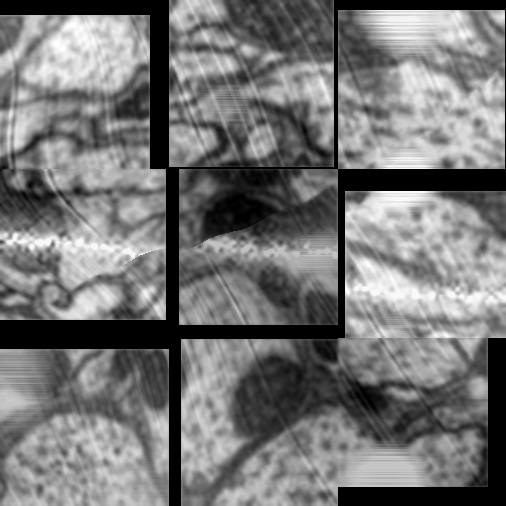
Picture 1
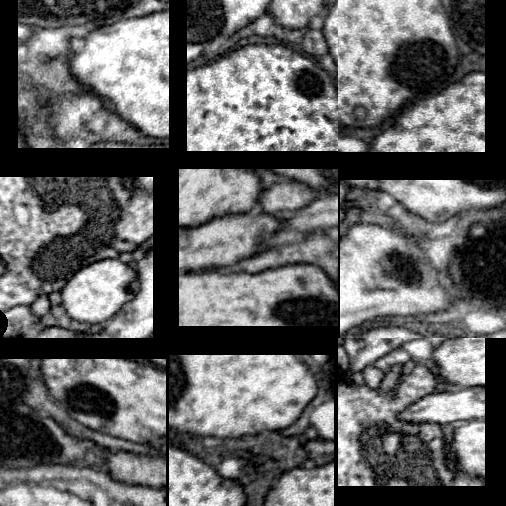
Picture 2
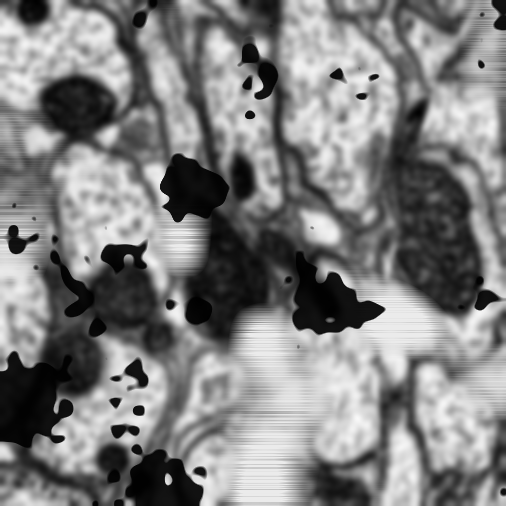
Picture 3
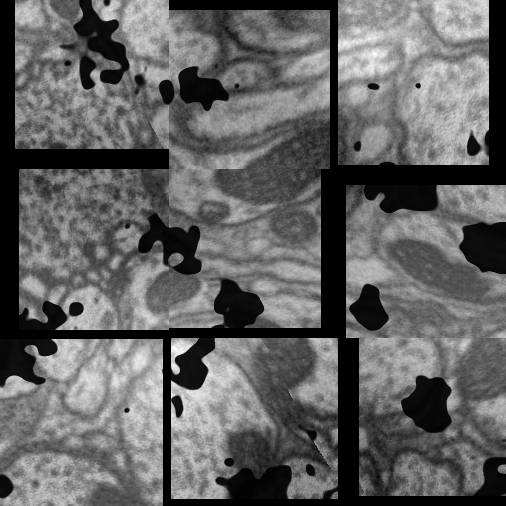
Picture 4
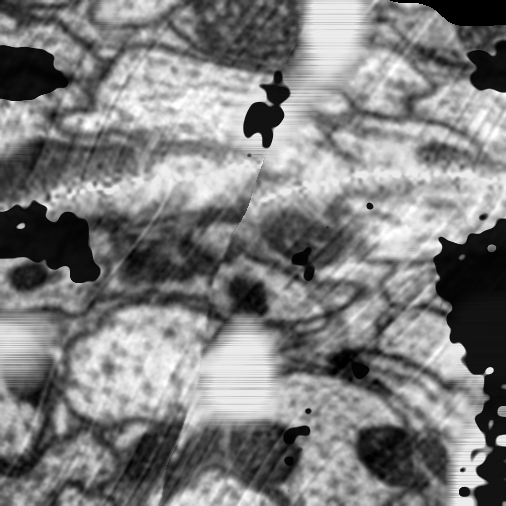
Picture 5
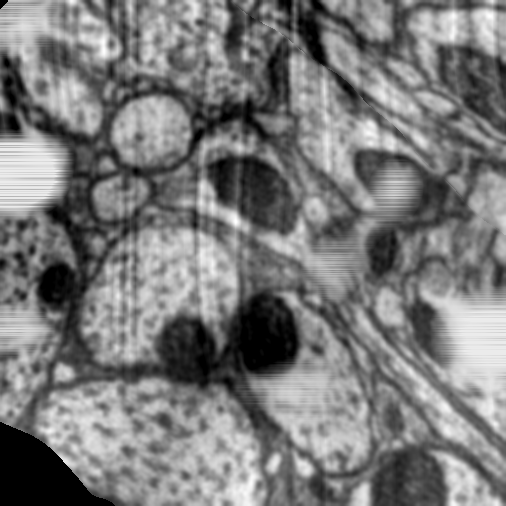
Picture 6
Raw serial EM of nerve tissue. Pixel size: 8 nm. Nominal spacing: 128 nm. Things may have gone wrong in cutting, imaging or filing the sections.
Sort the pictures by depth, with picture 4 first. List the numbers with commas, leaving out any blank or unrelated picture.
4, 6, 2, 3, 1, 5

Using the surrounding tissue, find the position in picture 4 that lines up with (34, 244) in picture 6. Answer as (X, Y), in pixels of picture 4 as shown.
(46, 487)

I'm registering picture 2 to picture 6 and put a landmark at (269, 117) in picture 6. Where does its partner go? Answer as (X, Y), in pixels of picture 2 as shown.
(362, 192)

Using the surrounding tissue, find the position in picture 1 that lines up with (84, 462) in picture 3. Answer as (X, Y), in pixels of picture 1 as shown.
(160, 423)

